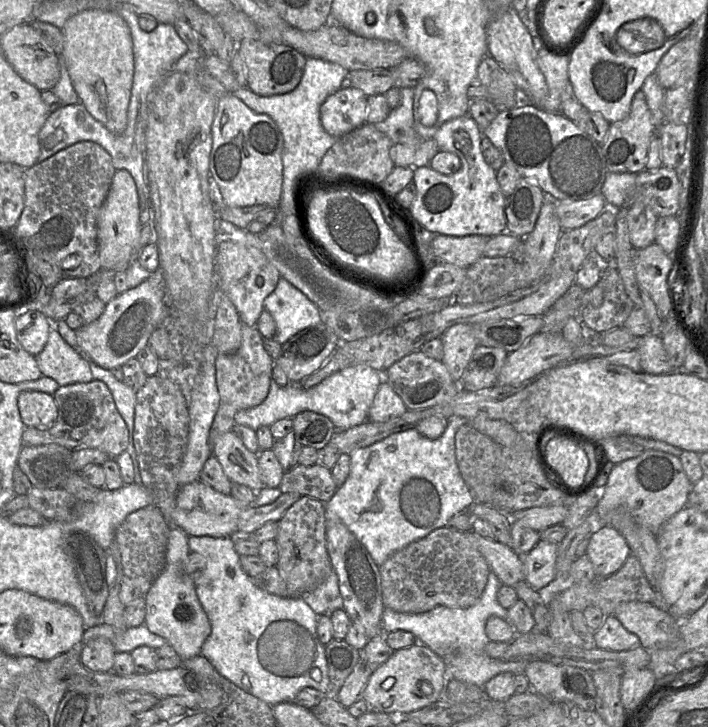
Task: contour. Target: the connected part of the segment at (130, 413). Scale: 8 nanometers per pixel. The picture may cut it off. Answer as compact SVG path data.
M90 361L90 369L93 378L95 380L104 382L109 388L115 406L127 425L129 441L126 452L129 453L133 463L134 482L141 485L142 478L140 475L139 464L134 446L134 418L137 392L124 384L122 381L116 379L111 370L102 368L93 361Z

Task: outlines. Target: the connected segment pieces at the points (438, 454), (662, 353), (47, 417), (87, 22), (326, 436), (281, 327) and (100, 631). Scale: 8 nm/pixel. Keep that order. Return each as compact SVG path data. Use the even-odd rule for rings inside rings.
M451 416L442 435L428 439L416 428L396 432L374 444L351 452L350 472L345 482L325 503L325 511L332 512L366 547L374 562L381 566L393 553L408 544L424 538L432 531L445 527L448 520L468 510L475 502L466 486L455 455L455 434L468 421Z
M649 333L638 337L635 350L643 372L654 375L671 373L670 361L660 336Z
M22 391L17 404L21 420L26 427L49 429L57 419L58 409L51 394Z
M88 9L71 16L60 30L64 37L61 56L80 102L111 133L122 134L127 126L134 72L133 42L127 23L117 12Z
M309 410L298 413L292 421L299 443L319 451L328 444L334 433L334 424L328 417Z
M283 277L264 300L264 309L272 315L276 324L273 340L281 345L299 331L322 322L315 304Z
M101 623L86 629L81 643L85 644L98 637L109 639L117 653L131 653L139 646L148 646L157 649L168 644L165 638L152 633L144 623L140 626L125 628L125 630L118 630L110 625Z

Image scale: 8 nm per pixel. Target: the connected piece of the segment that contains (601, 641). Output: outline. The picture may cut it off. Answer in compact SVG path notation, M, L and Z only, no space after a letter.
M608 615L602 626L594 633L596 648L610 651L626 651L640 645L638 636L629 632L614 615Z

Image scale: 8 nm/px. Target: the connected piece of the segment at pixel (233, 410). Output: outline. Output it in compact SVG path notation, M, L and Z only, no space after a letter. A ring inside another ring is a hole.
M241 322L242 343L234 354L217 353L215 360L216 384L220 396L219 408L209 432L211 453L215 439L232 431L235 414L240 410L253 408L261 404L268 395L272 381L274 360L263 346L263 337L256 327Z

